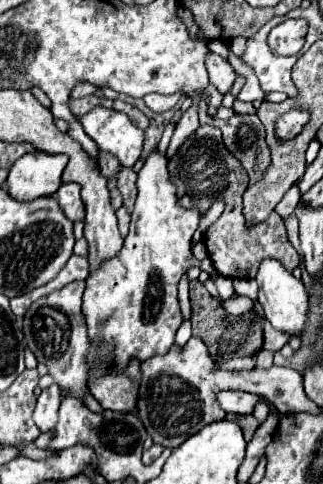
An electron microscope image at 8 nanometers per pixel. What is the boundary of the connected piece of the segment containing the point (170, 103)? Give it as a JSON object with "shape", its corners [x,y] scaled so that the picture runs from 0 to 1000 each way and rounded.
{"shape":[[[563,190],[542,192],[536,196],[449,196],[443,209],[461,225],[486,229],[486,233],[505,233],[505,229],[523,229],[542,221],[542,213],[567,198]]]}

